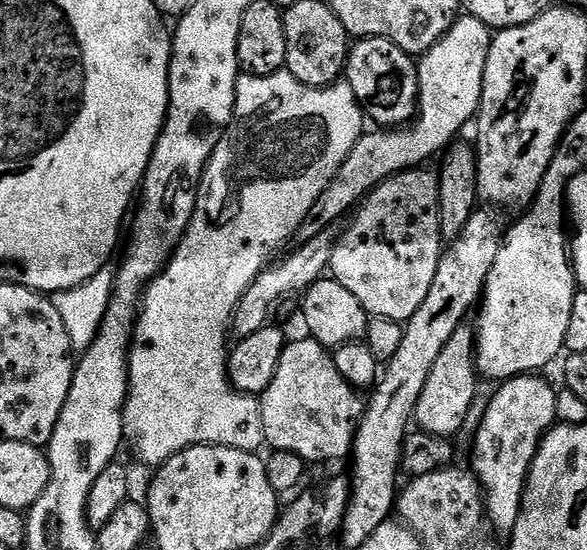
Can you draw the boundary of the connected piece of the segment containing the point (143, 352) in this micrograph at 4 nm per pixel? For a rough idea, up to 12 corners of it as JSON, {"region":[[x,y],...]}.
{"region":[[238,75],[145,289],[124,439],[257,452],[229,383],[247,286],[367,120],[347,82]]}

